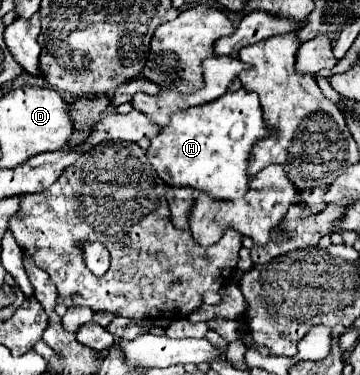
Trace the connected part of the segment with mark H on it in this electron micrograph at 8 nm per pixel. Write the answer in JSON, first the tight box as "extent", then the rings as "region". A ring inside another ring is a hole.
{"extent":[146,89,270,201],"region":[[[240,89],[234,93],[226,93],[226,95],[210,101],[210,103],[204,103],[200,107],[190,107],[186,111],[174,113],[174,117],[170,117],[170,123],[166,127],[162,127],[160,133],[150,141],[150,147],[146,149],[146,157],[152,163],[158,177],[166,185],[192,187],[192,189],[208,193],[212,199],[232,201],[232,199],[242,197],[248,191],[250,177],[246,177],[248,175],[246,167],[248,167],[250,149],[256,141],[264,139],[268,133],[270,133],[270,129],[264,123],[258,95]]]}

